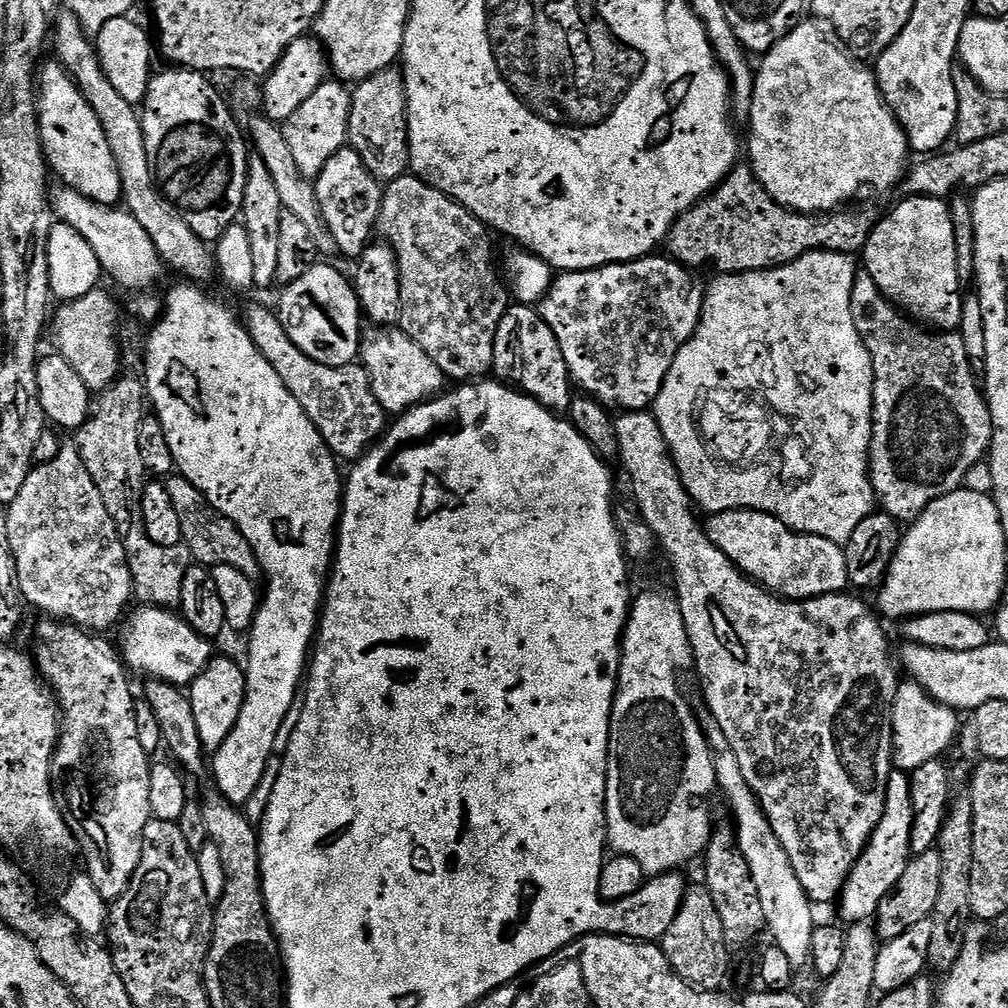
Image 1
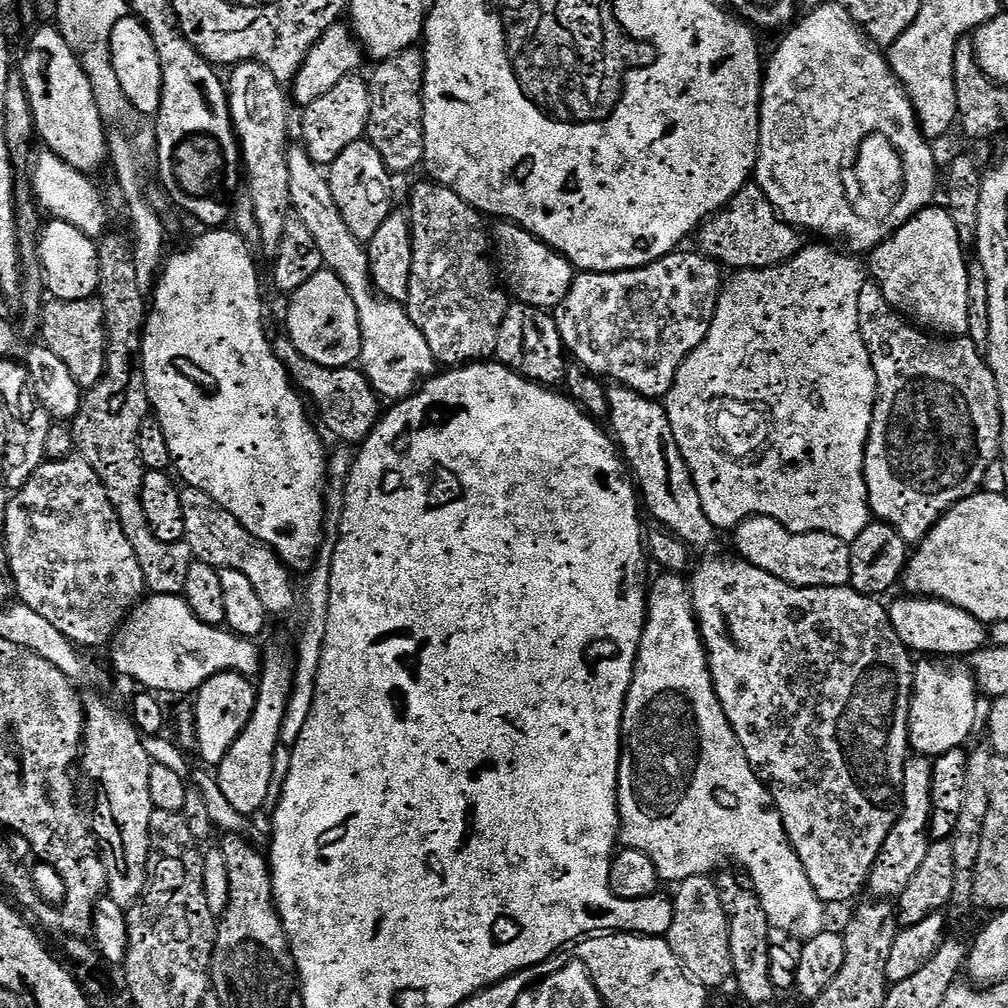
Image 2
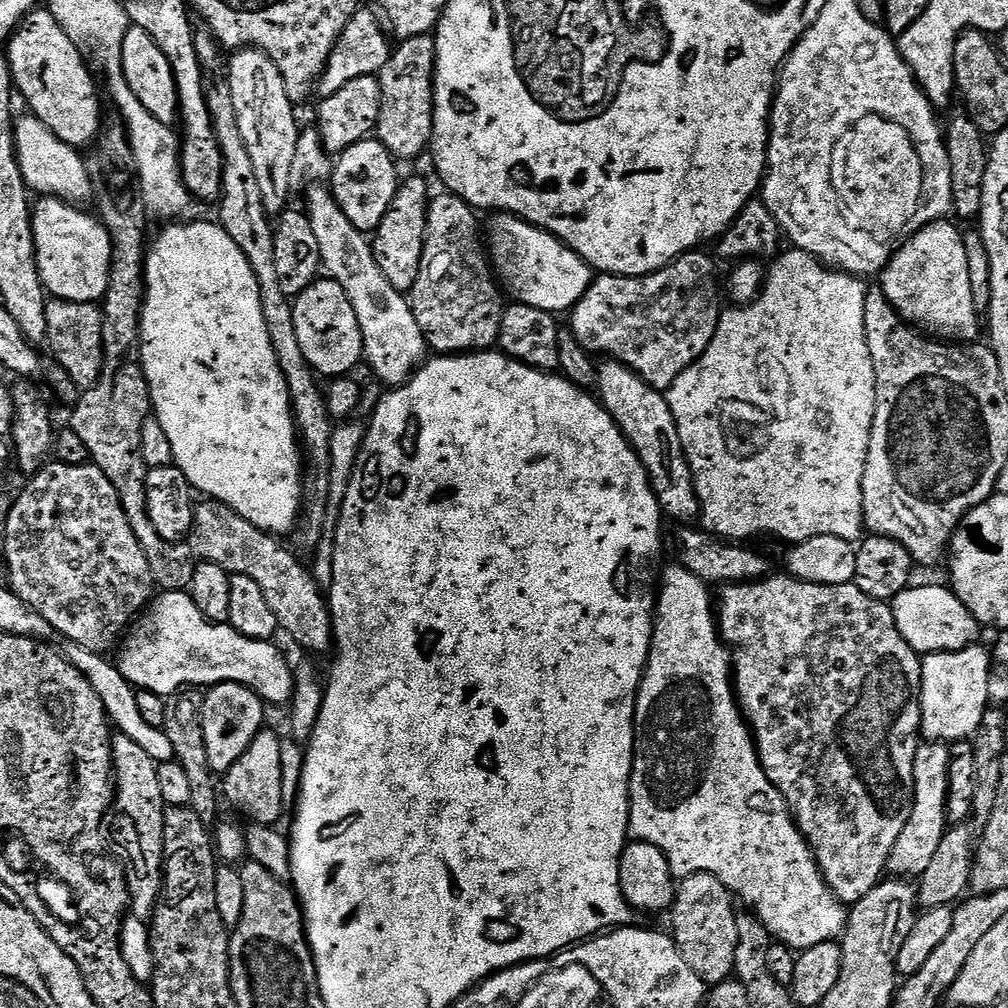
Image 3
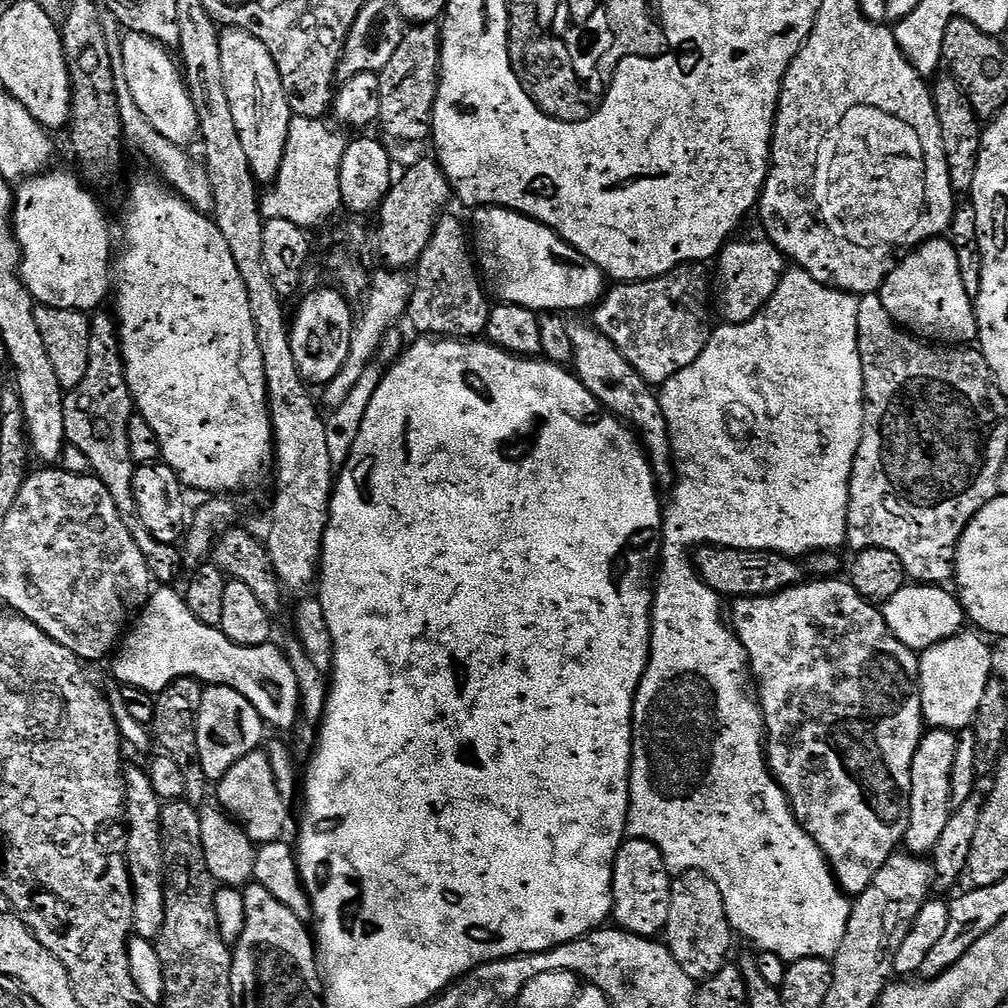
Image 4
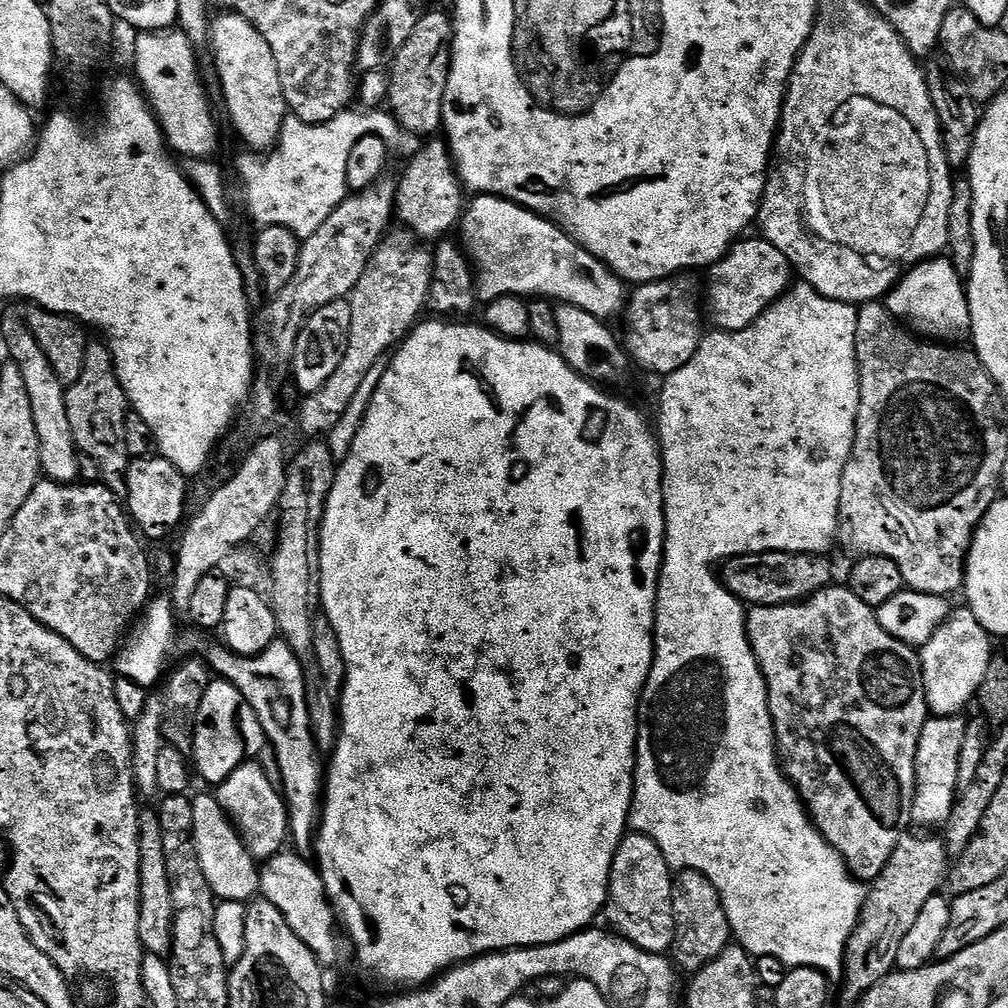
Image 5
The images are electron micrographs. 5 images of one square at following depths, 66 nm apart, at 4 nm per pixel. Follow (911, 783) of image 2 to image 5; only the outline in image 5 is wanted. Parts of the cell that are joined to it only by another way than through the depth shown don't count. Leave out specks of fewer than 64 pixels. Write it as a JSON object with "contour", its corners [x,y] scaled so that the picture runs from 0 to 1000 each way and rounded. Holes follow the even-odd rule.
{"contour":[[[955,709],[950,710],[925,710],[915,720],[915,728],[911,732],[911,744],[909,745],[909,787],[905,793],[905,817],[911,819],[914,817],[914,822],[917,823],[933,823],[939,818],[942,808],[948,802],[948,791],[950,789],[950,783],[953,781],[953,753],[954,748],[955,732],[958,730],[959,717]]]}

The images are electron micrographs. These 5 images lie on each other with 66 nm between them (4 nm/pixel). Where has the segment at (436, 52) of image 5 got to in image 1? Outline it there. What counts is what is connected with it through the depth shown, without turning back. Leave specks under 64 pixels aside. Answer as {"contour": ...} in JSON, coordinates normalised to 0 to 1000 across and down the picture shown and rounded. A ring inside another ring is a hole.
{"contour":[[[390,65],[371,73],[367,77],[356,80],[348,88],[349,108],[345,122],[345,143],[361,158],[367,173],[378,181],[388,181],[406,170],[409,149],[405,145],[405,89],[401,80],[401,72]]]}

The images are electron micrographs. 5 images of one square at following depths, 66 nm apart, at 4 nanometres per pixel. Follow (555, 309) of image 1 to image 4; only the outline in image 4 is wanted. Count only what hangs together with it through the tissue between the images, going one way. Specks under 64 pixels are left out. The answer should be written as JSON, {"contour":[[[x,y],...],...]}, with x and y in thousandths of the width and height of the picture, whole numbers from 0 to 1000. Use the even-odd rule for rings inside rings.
{"contour":[[[694,260],[679,262],[648,278],[608,281],[586,307],[586,324],[592,325],[598,333],[605,335],[605,339],[609,339],[609,343],[613,343],[621,359],[625,359],[629,367],[637,371],[642,381],[658,383],[664,375],[673,371],[673,367],[685,363],[685,359],[688,359],[692,351],[696,351],[696,347],[702,342],[702,336],[706,334],[708,306],[704,301],[704,270],[698,266],[701,265]]]}

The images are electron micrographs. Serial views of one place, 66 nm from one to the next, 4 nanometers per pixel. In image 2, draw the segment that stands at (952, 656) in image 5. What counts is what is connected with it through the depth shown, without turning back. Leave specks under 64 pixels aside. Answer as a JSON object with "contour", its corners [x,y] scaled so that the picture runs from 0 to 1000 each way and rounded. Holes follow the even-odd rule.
{"contour":[[[917,655],[908,660],[905,673],[905,699],[901,708],[901,736],[906,747],[930,752],[947,742],[956,742],[968,722],[970,684],[964,669],[956,662],[936,663],[936,658]]]}

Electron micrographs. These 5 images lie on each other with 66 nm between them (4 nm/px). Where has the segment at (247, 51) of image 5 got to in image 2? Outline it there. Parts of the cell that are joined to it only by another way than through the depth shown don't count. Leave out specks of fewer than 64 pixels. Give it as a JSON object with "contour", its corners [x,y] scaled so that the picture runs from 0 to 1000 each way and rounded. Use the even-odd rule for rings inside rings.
{"contour":[[[243,62],[240,63],[235,63],[229,68],[230,76],[225,76],[224,79],[224,90],[227,94],[226,96],[226,108],[230,110],[230,125],[234,128],[234,138],[238,141],[238,153],[240,156],[240,167],[244,172],[244,185],[246,181],[246,188],[244,188],[245,193],[249,195],[252,212],[255,216],[256,228],[258,229],[258,246],[266,251],[266,254],[272,254],[275,248],[278,246],[278,240],[280,232],[282,231],[282,221],[288,217],[288,181],[286,177],[286,152],[284,150],[284,144],[287,142],[286,139],[286,105],[282,101],[282,95],[284,99],[284,91],[282,91],[278,86],[280,86],[279,80],[272,77],[272,73],[268,73],[268,69],[264,69],[259,65],[259,63],[253,62]]]}

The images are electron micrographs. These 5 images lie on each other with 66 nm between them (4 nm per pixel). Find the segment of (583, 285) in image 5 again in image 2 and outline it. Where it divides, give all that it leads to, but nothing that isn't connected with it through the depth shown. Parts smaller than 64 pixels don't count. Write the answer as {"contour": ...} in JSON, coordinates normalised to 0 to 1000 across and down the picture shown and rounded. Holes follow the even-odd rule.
{"contour":[[[496,220],[493,223],[488,231],[488,244],[491,255],[492,252],[494,254],[492,262],[495,271],[505,291],[519,303],[539,308],[551,307],[567,283],[567,261],[520,226],[507,220]]]}

